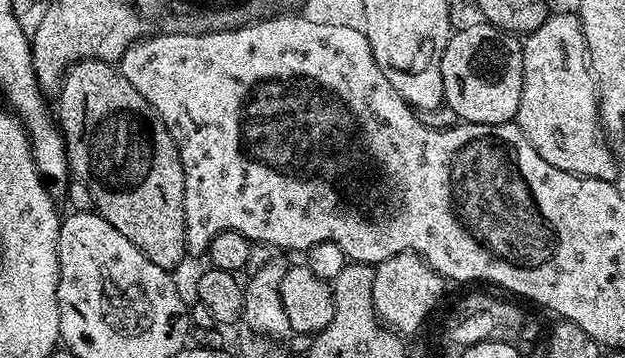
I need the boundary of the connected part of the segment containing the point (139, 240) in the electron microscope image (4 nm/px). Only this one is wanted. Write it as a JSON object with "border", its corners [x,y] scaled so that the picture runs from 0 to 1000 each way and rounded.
{"border":[[[139,162],[117,173],[102,198],[96,249],[88,265],[86,327],[102,383],[102,411],[109,427],[109,469],[115,497],[131,503],[144,525],[152,595],[162,598],[176,626],[189,637],[221,704],[227,704],[253,749],[275,760],[293,721],[298,721],[298,603],[294,550],[298,547],[298,492],[285,413],[259,335],[234,291],[234,268],[195,212],[195,201],[178,173],[158,173]]]}

